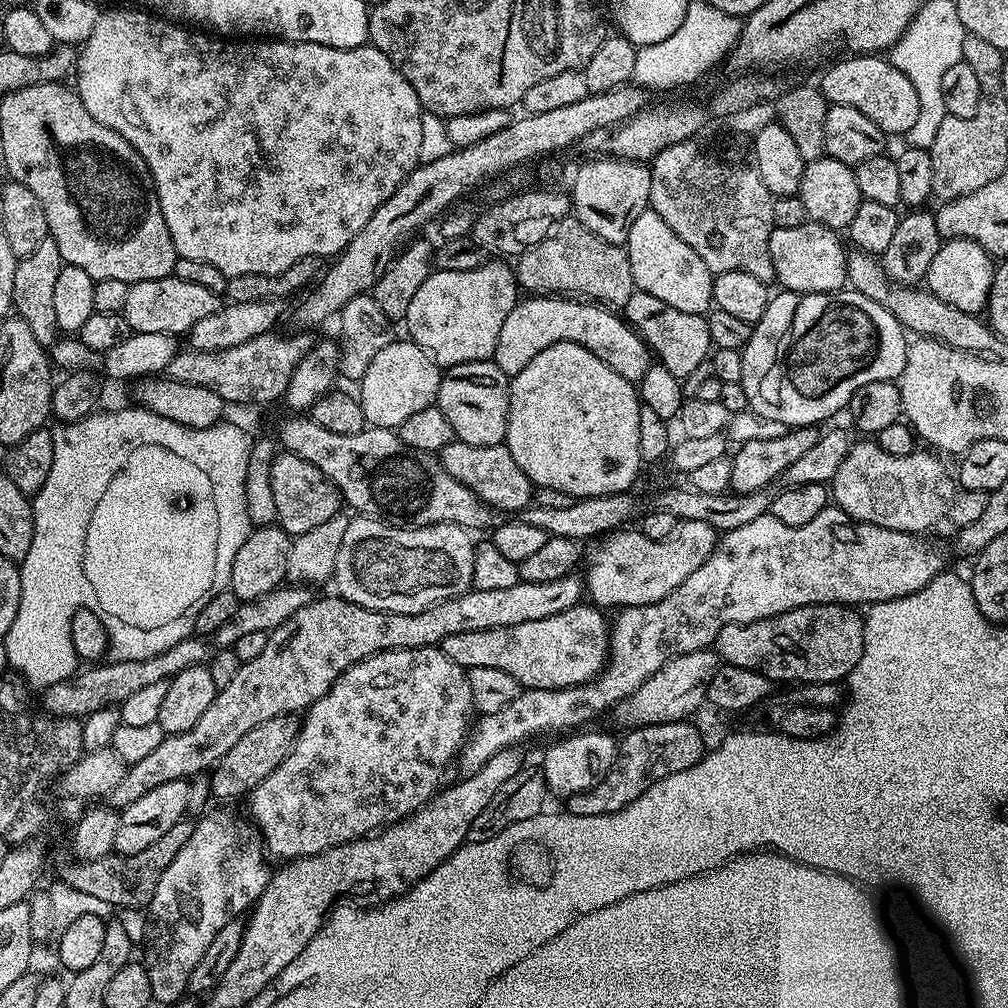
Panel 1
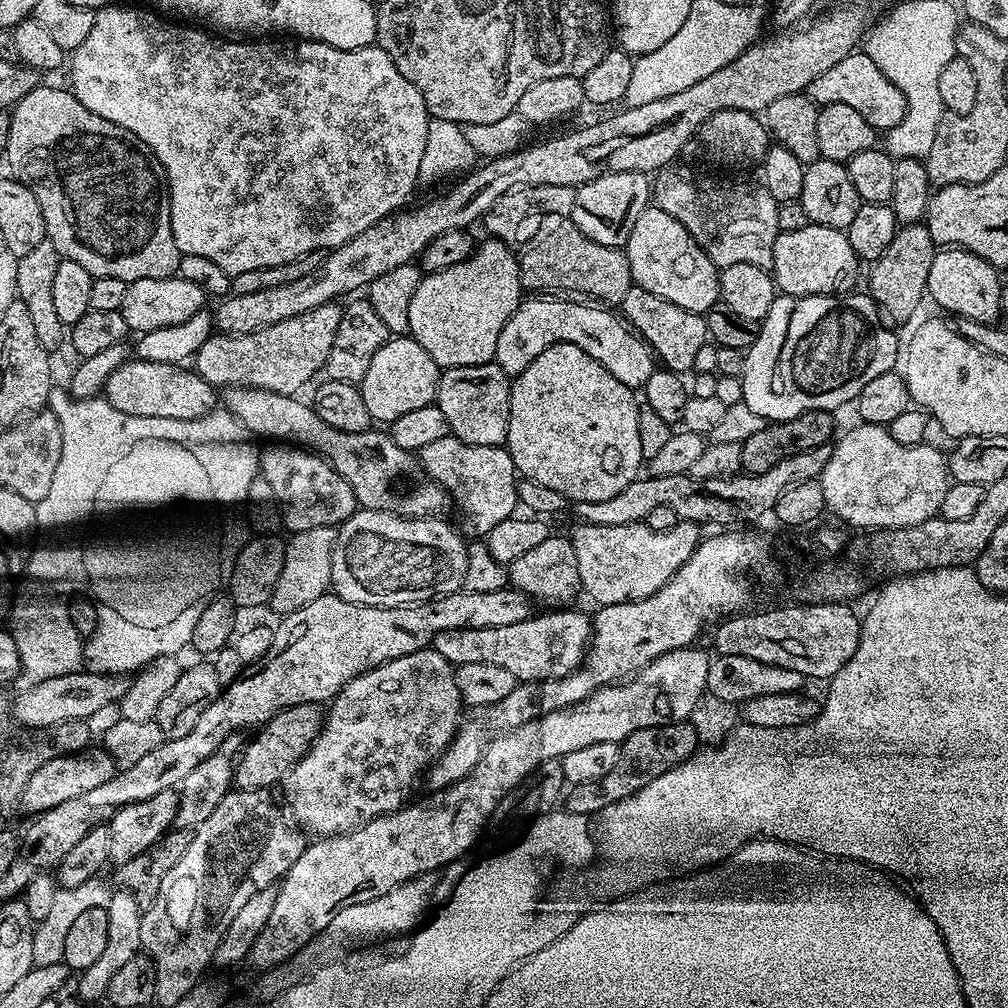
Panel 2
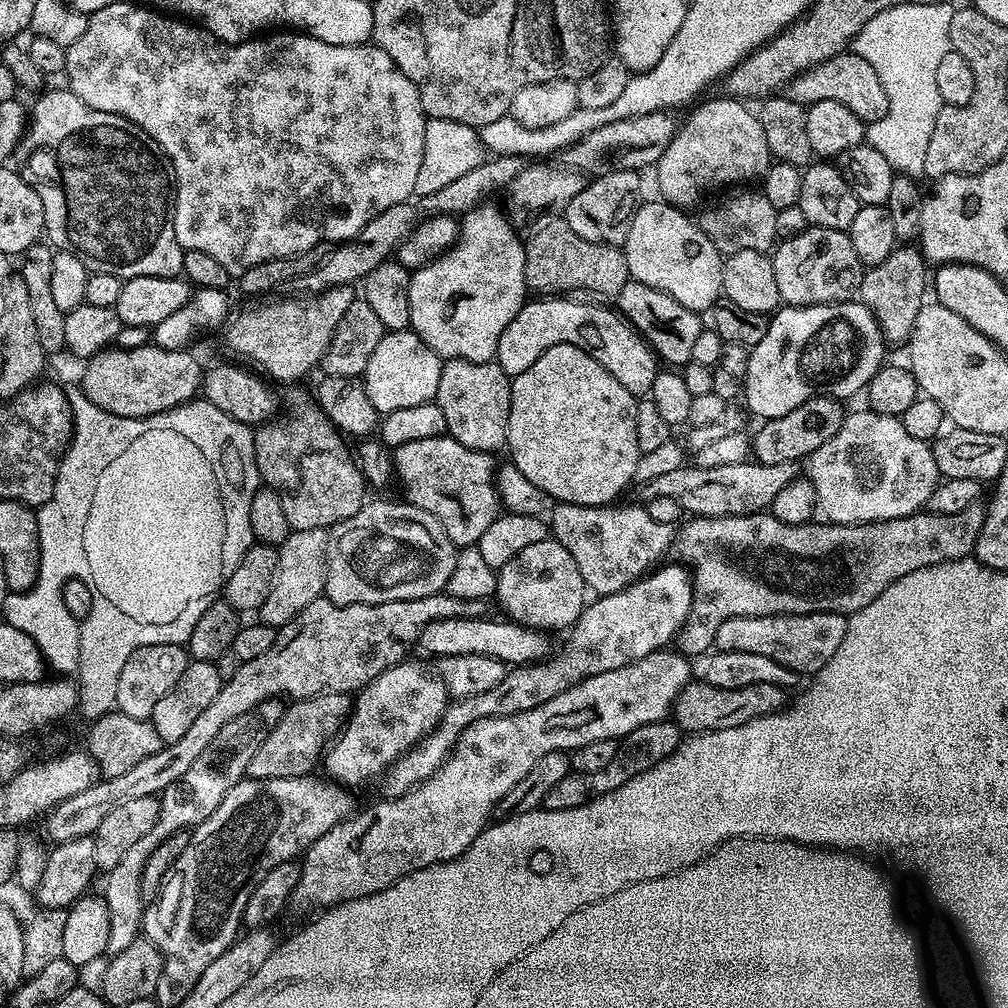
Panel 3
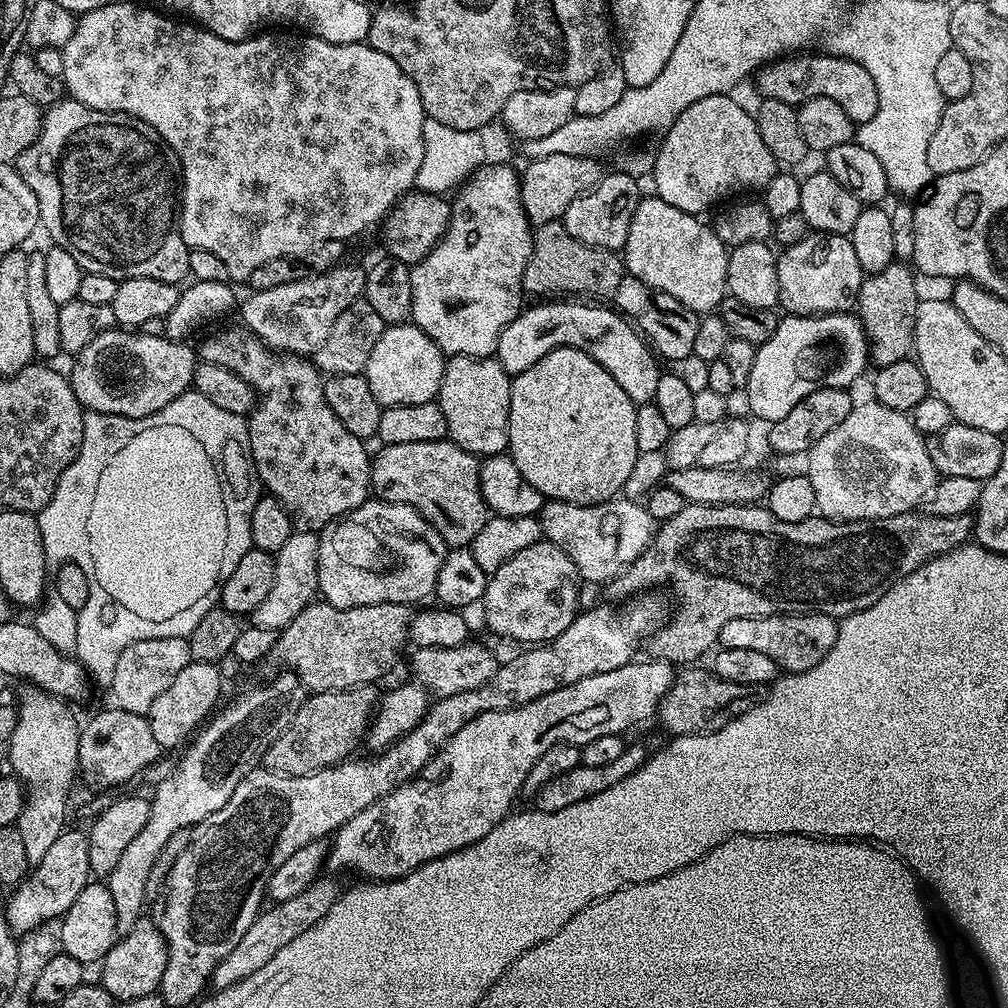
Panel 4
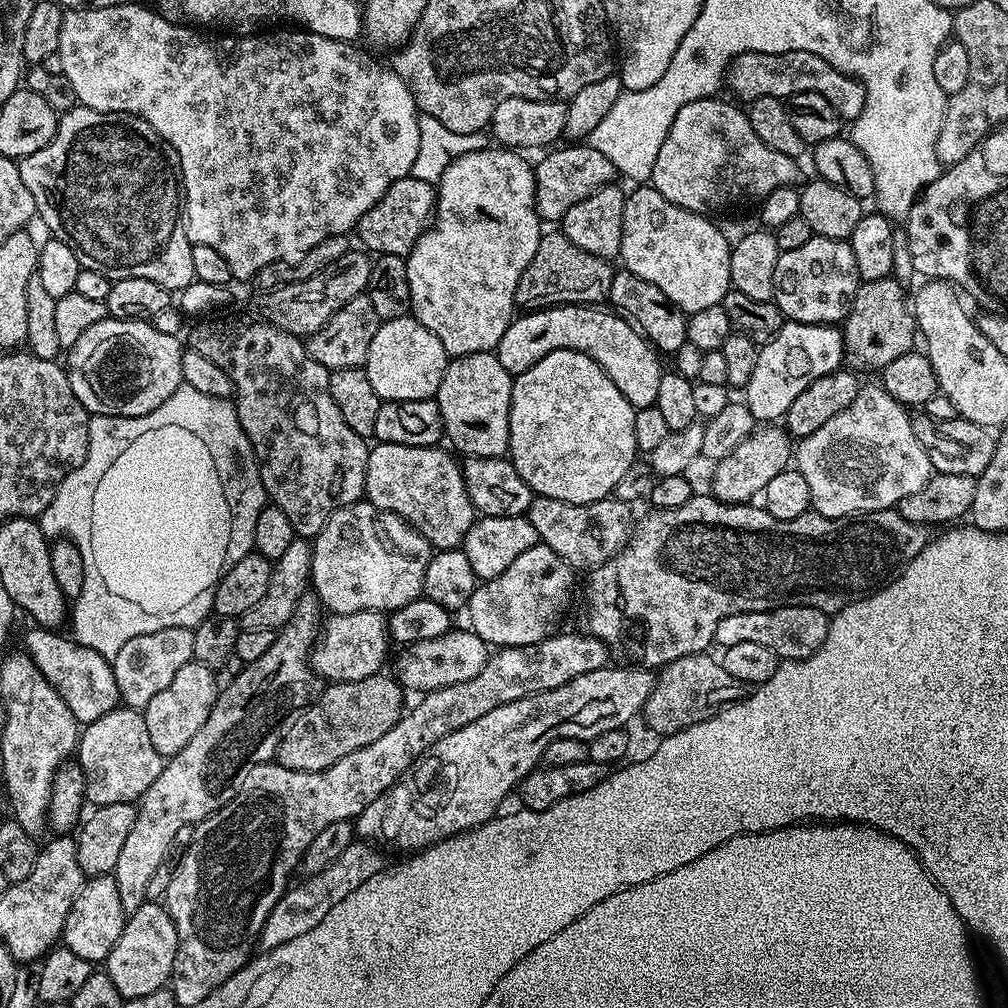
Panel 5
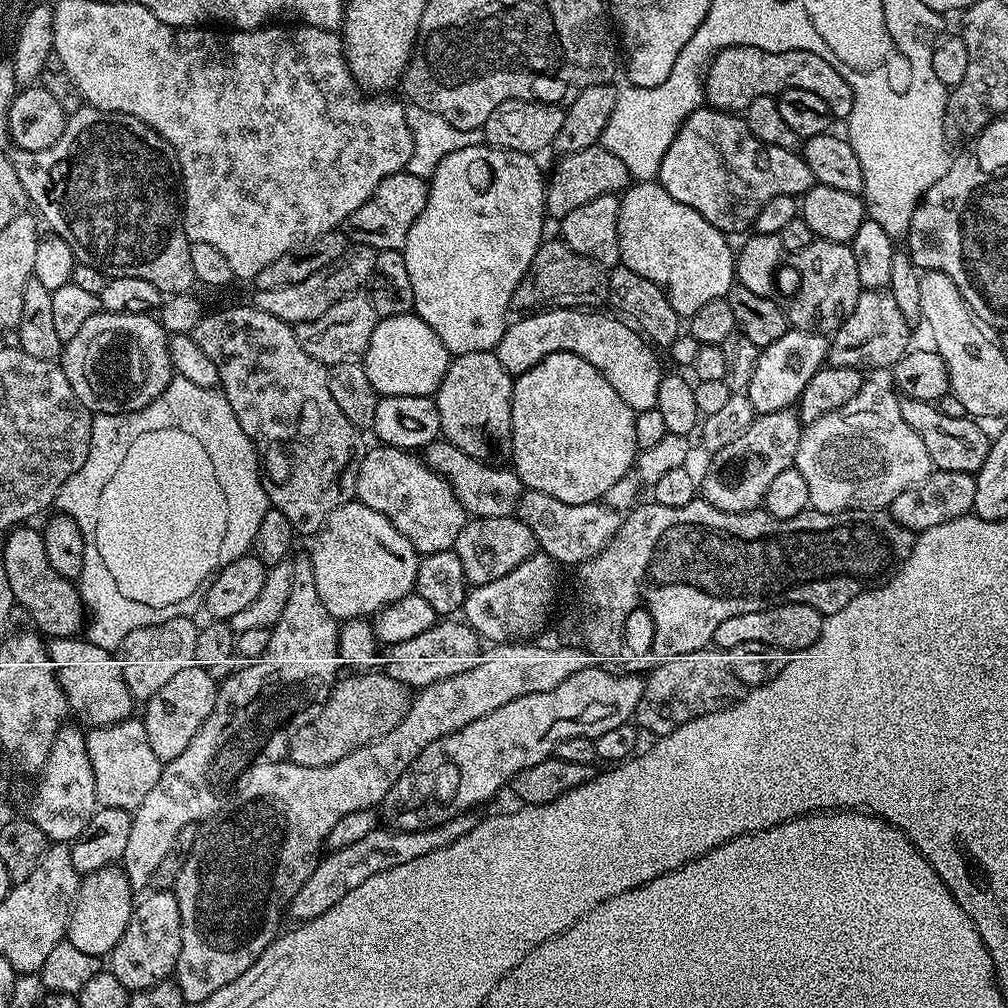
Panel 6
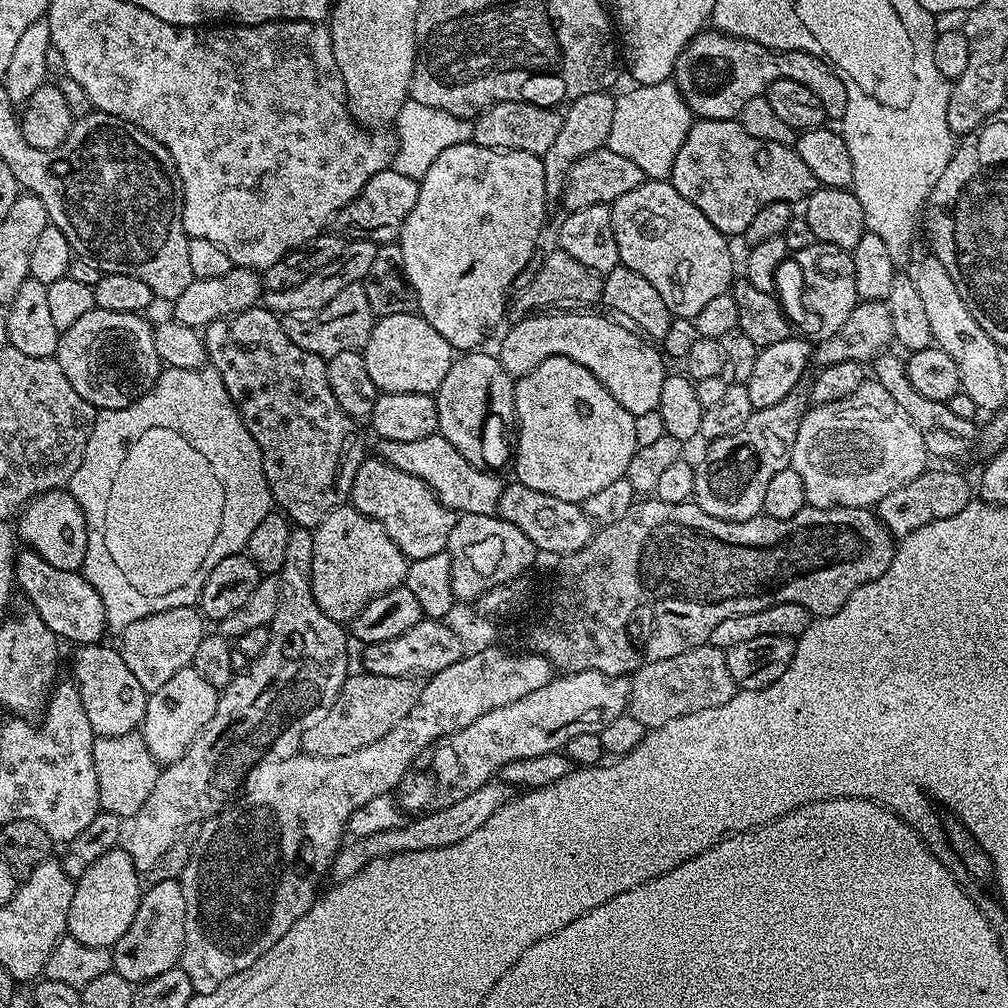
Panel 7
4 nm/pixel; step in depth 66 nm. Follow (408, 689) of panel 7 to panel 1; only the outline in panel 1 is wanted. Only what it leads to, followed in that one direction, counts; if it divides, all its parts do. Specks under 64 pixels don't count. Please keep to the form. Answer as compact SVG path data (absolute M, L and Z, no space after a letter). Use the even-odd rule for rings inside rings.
M295 715L270 718L270 722L262 722L262 726L254 726L230 750L226 750L223 758L217 762L210 772L210 792L220 800L236 800L239 796L247 797L261 782L290 754L300 730L301 721Z

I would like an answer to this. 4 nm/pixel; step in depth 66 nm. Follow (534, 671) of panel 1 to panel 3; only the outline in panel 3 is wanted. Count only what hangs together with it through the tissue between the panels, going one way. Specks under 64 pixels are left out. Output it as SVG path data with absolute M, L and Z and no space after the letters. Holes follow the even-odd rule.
M459 616L458 618L442 618L438 622L430 622L430 626L426 626L420 632L419 647L421 649L424 647L433 658L482 654L486 658L500 660L506 666L527 666L543 662L553 655L547 631L514 624L507 618L488 619Z

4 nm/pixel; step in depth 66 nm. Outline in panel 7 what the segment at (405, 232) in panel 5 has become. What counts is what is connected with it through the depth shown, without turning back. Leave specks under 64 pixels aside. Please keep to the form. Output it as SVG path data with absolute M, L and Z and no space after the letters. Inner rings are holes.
M389 166L384 168L334 218L334 228L341 237L348 240L369 240L377 246L390 244L400 239L400 231L406 222L406 214L414 210L414 202L418 202L418 181L398 174Z

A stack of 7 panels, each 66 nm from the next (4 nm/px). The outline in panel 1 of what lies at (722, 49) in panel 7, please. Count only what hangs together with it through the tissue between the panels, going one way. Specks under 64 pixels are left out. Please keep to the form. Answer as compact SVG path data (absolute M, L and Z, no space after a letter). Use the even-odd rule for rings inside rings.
M848 54L845 57L845 60L840 60L825 70L824 77L818 81L821 94L828 99L829 105L854 106L854 110L866 114L866 118L870 118L870 122L878 125L889 137L903 137L910 130L910 126L914 126L920 109L918 90L914 90L914 82L910 82L910 78L906 78L906 74L902 74L902 70L898 70L898 66L894 66L891 59L883 55Z

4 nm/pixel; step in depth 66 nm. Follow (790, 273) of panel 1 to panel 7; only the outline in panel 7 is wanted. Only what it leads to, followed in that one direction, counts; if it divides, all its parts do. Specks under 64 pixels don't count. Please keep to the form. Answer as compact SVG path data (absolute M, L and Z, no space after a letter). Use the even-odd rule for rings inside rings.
M818 242L810 246L810 250L795 253L794 260L800 267L800 280L804 283L800 288L800 304L804 307L804 313L800 316L800 328L805 333L801 333L812 342L819 342L838 334L838 330L842 330L842 322L850 318L858 303L854 284L854 262L851 255L845 249Z

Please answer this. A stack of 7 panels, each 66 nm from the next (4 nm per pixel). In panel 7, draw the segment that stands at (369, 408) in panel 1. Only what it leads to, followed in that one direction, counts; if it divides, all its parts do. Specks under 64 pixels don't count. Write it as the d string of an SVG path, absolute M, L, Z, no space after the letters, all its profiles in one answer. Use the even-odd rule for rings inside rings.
M410 314L381 316L373 323L372 333L362 350L366 371L380 392L427 392L435 394L446 378L454 359L454 349L424 317Z

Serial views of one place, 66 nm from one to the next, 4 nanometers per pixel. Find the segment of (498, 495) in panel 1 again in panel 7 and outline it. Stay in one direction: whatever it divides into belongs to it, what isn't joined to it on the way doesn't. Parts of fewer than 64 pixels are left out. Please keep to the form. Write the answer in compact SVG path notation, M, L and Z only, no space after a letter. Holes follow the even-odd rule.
M365 458L358 466L358 474L354 474L352 483L350 504L362 514L374 518L374 522L378 522L382 526L382 530L386 530L386 534L390 534L394 546L398 546L398 550L402 550L402 554L409 561L430 558L430 554L445 551L448 547L450 530L454 530L456 525L457 513L447 508L436 497L434 490L430 490L430 486L426 486L426 482L422 482L422 478L418 478L414 474L406 474L406 470L398 470L398 466L388 464L379 458L373 458L373 460Z

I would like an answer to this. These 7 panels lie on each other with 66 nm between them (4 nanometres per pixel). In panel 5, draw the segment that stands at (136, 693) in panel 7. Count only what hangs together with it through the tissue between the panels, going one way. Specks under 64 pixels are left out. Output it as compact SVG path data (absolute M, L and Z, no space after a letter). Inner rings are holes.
M32 626L29 629L29 632L24 636L23 651L34 662L34 666L38 666L42 678L46 678L46 682L50 682L50 686L54 686L58 690L62 702L66 702L66 706L70 706L70 714L74 714L77 725L83 726L94 722L98 718L102 718L102 714L110 714L110 710L117 708L121 703L118 682L114 678L111 663L104 656L82 646L79 639L67 640L64 636L56 636L60 634L57 634L53 629L39 626Z

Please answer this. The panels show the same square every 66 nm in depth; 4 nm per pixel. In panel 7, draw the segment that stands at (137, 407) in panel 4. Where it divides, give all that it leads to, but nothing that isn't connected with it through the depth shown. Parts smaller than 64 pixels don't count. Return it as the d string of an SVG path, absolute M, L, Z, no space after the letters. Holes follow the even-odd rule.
M94 307L90 314L78 318L74 326L70 326L60 334L60 341L56 347L55 359L58 366L62 366L62 374L70 382L86 402L90 402L98 410L118 410L130 406L139 396L143 396L155 384L162 371L158 358L158 346L153 325L144 321L145 317L139 312L134 314L118 314L114 310L102 310Z

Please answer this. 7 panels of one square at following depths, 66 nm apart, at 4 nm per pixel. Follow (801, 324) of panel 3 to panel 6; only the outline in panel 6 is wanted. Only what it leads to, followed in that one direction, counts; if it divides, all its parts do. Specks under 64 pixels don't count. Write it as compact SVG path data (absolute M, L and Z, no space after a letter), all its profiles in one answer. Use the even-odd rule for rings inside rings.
M790 330L782 334L778 342L770 342L770 346L760 349L758 366L754 366L756 376L750 378L750 386L746 389L750 402L758 414L792 408L799 401L802 390L806 390L806 382L814 378L819 368L825 367L830 340L827 335L816 332Z

